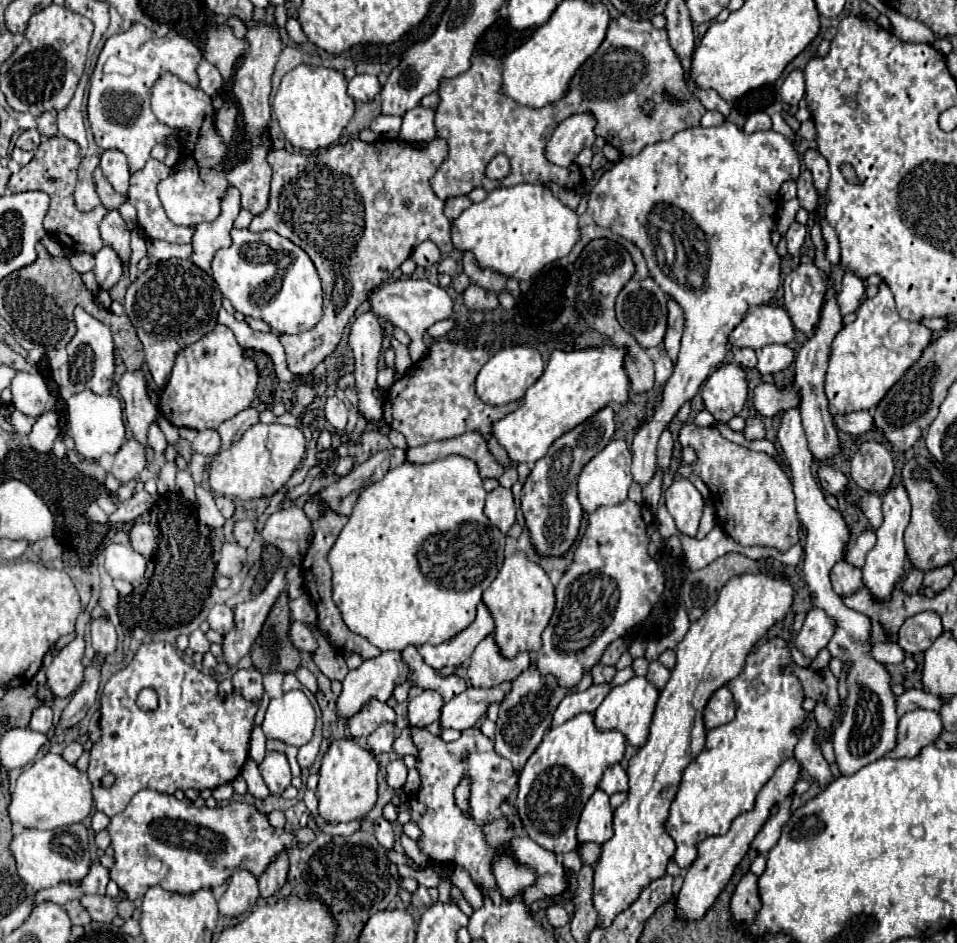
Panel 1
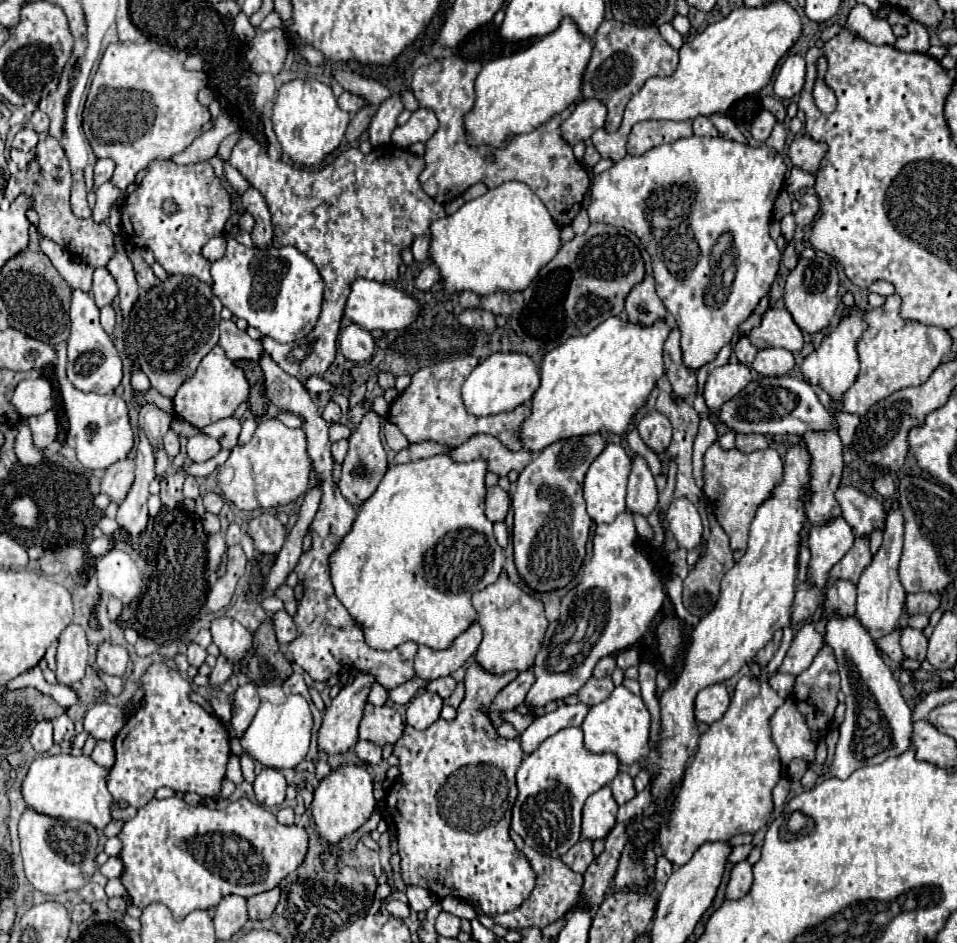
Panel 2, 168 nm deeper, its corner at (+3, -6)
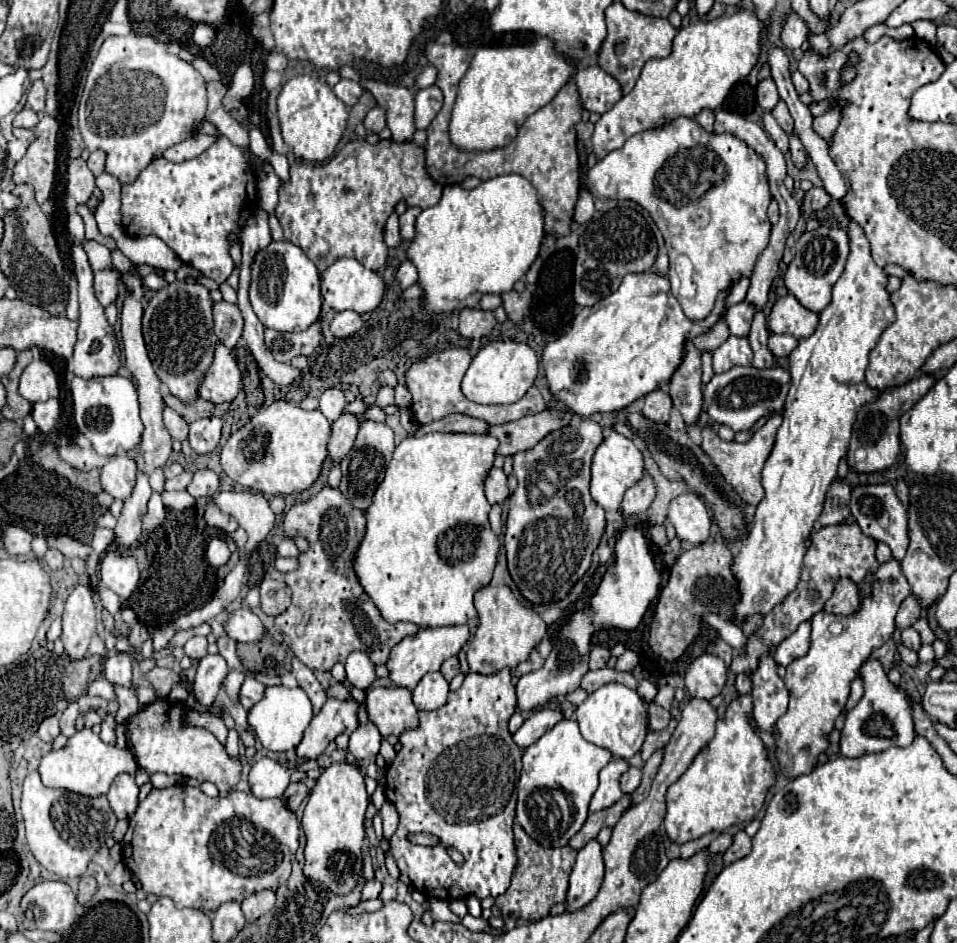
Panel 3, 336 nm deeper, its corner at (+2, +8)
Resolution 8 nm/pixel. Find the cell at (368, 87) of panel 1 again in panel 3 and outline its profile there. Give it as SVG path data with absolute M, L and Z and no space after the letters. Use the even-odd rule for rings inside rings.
M340 80L332 90L346 106L354 106L364 92L362 86L358 82L352 82L352 80Z

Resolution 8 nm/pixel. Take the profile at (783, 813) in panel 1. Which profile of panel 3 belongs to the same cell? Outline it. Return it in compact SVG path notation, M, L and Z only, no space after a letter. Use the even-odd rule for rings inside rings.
M722 832L722 834L720 834L720 836L718 836L718 838L716 838L716 840L714 840L710 846L708 846L708 848L710 848L710 852L714 852L714 854L716 854L716 852L724 852L724 850L730 846L732 838L734 838L732 834Z

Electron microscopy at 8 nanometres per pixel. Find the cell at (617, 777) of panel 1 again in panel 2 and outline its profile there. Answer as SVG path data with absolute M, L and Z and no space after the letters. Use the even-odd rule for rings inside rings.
M619 772L613 780L611 780L611 790L613 790L613 796L617 800L617 804L625 804L629 802L631 798L635 798L635 786L633 786L633 778L625 772Z

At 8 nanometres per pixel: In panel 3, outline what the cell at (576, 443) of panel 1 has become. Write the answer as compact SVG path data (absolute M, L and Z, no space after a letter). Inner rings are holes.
M582 418L576 424L568 424L560 430L550 432L534 448L514 454L514 476L518 480L516 492L510 496L510 512L506 520L504 546L508 554L508 568L518 584L522 596L534 604L562 600L578 578L590 566L592 552L596 550L600 536L604 534L606 518L604 510L590 498L590 460L594 450L604 440L600 424L594 420Z

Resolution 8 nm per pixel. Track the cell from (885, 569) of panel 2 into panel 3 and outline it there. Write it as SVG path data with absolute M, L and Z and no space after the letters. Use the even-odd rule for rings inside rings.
M890 558L880 562L876 570L868 572L864 584L870 586L870 592L858 592L860 606L850 616L818 612L812 622L810 650L806 656L794 660L786 668L786 688L790 692L790 704L786 714L778 720L778 764L788 778L796 778L814 770L818 762L818 754L828 748L828 734L834 728L834 720L842 712L848 696L850 682L858 676L858 668L862 662L880 648L894 632L894 618L898 614L900 602L910 594L910 586L900 572L900 564ZM842 622L844 630L840 636L832 636L828 632L828 624Z

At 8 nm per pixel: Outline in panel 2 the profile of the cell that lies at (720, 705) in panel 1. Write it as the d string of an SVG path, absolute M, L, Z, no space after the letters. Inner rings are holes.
M717 682L703 688L695 698L695 718L703 724L717 722L729 706L729 694L725 684Z

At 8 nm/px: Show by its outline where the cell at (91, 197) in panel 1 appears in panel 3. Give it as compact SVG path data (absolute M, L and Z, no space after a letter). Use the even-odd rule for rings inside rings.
M82 158L70 160L68 172L66 172L66 192L78 202L84 204L92 192L94 192L94 174L88 170L86 162Z

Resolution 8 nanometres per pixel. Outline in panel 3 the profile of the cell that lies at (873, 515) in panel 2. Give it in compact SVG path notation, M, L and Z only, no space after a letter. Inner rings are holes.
M870 484L870 486L852 488L850 510L852 510L852 516L856 518L860 530L866 536L886 542L892 550L892 556L898 562L904 558L906 548L908 548L908 514L890 484ZM882 518L886 518L886 522L888 522L886 526L882 526Z

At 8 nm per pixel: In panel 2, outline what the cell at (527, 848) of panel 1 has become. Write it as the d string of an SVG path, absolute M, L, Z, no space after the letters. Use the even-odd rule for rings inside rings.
M473 662L465 674L465 698L457 708L457 716L453 720L439 718L427 730L407 726L401 740L395 742L393 754L399 758L401 776L393 780L385 796L385 810L391 814L397 828L401 876L405 884L421 886L437 896L437 900L447 896L469 900L479 914L487 916L497 916L517 908L517 904L521 904L521 900L525 900L533 890L533 870L523 852L519 852L509 838L511 808L517 798L515 772L523 760L521 744L519 738L499 738L489 720L489 706L497 692L515 678L517 672L495 676ZM475 764L493 764L495 768L469 768Z

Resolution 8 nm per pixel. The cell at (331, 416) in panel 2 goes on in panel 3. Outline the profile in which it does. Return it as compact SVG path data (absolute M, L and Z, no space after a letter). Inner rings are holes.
M328 388L322 396L320 396L320 406L318 410L328 418L328 422L338 420L344 414L346 408L346 400L344 400L344 392L338 388Z

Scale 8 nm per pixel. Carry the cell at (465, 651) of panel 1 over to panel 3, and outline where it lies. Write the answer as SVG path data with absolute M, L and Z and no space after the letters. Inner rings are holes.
M450 626L450 628L422 628L420 632L416 632L410 638L404 638L390 654L388 660L388 668L390 668L390 680L398 686L404 686L408 690L412 690L426 672L438 672L442 662L448 660L450 656L456 656L462 646L468 642L470 638L470 626Z

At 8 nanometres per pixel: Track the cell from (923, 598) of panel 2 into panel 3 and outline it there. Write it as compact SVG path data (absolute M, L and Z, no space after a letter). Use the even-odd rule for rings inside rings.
M910 594L908 598L904 598L904 602L902 602L900 610L898 610L896 626L898 626L898 628L908 628L908 626L912 626L912 624L916 622L916 618L920 616L920 610L922 610L920 600L918 600L914 594Z

